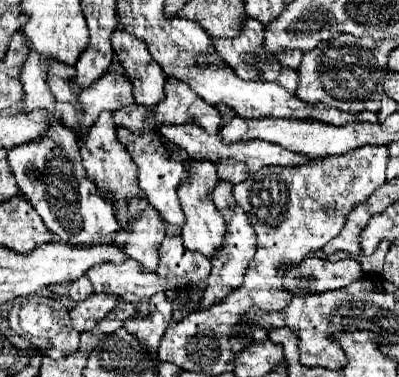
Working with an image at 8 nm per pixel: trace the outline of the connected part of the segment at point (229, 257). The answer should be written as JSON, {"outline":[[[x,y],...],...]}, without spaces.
{"outline":[[[220,180],[214,190],[212,190],[212,200],[216,204],[216,208],[222,212],[224,220],[226,220],[226,242],[224,242],[224,248],[212,258],[212,272],[208,276],[208,288],[204,290],[204,296],[200,300],[200,310],[202,308],[208,308],[212,306],[214,302],[220,302],[222,298],[226,298],[226,294],[230,294],[234,288],[238,288],[244,280],[244,274],[246,274],[246,268],[250,264],[250,260],[254,258],[256,254],[256,232],[250,224],[250,218],[246,216],[246,212],[238,206],[238,202],[234,200],[232,196],[232,184],[226,182],[226,180]]]}

